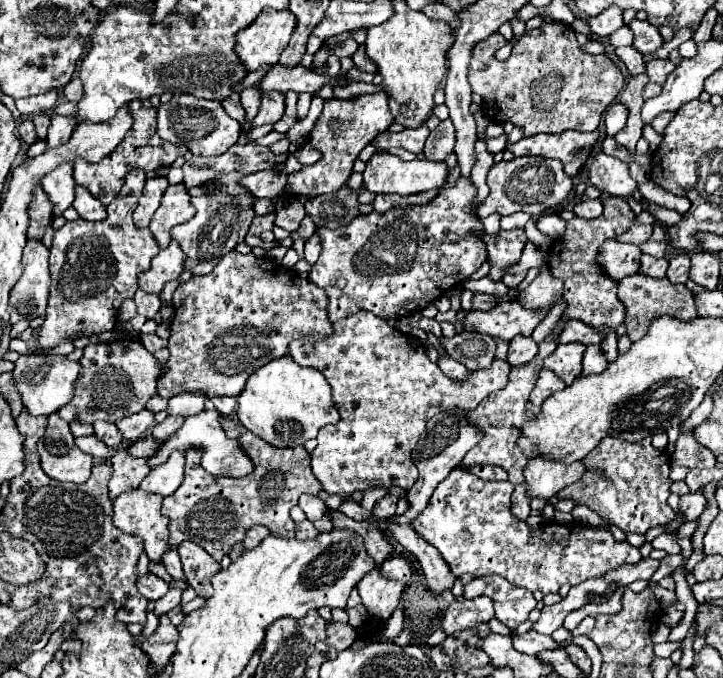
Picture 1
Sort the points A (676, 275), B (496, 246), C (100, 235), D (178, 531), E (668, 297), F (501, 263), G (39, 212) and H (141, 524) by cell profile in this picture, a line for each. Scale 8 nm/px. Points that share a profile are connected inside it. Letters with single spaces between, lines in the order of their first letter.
A
B F
C
D
E
G
H

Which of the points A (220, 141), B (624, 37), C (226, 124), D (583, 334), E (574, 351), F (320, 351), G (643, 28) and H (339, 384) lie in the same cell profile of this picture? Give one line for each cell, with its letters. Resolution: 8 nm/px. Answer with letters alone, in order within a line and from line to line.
A C
B
D
E
F H
G

